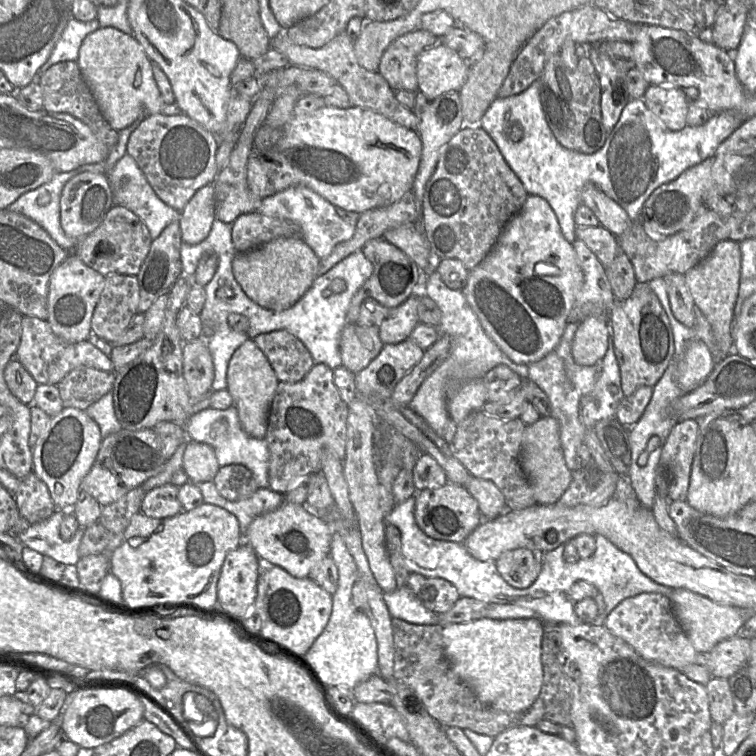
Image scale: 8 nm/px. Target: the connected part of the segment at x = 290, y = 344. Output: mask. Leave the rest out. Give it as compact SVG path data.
M286 330L262 333L253 340L269 360L279 381L300 381L314 365L306 346Z

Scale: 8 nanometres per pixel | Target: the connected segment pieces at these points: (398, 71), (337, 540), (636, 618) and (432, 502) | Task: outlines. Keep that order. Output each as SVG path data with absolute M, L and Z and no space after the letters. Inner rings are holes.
M420 27L399 36L385 50L378 72L394 91L403 89L417 92L418 56L439 41L440 38Z
M332 531L330 556L337 566L339 576L337 590L332 596L332 613L326 627L305 655L328 686L346 688L351 693L358 683L373 674L378 674L378 645L368 616L364 611L356 610L352 603L352 587L359 578L359 573L338 532Z
M644 592L622 600L604 618L603 626L628 643L644 659L678 671L693 663L698 655L678 622L669 597L661 593Z
M446 482L415 494L414 518L419 528L429 537L463 543L466 537L482 522L483 517L475 498L463 486Z

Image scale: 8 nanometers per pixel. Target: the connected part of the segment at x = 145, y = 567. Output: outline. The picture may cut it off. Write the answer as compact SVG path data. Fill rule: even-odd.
M203 503L168 518L134 514L124 539L109 555L109 572L121 583L123 605L128 608L191 604L206 611L226 612L217 605L217 581L228 552L243 543L235 515Z

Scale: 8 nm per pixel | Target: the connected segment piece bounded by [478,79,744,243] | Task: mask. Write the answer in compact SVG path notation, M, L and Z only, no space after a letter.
M535 80L519 94L505 98L496 97L479 121L497 145L509 167L523 184L529 195L544 198L554 211L564 238L573 243L577 238L574 214L581 202L581 191L588 182L596 185L608 197L618 203L633 222L639 222L642 207L659 186L676 179L680 174L711 157L718 146L737 129L744 120L733 112L712 113L707 123L701 126L686 126L675 131L650 111L643 98L630 100L621 112L620 118L598 151L584 154L563 147L550 130L540 101L540 82Z

